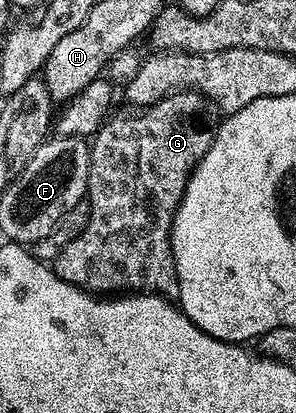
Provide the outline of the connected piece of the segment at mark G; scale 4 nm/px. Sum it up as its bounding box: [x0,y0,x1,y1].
[56,91,218,298]

